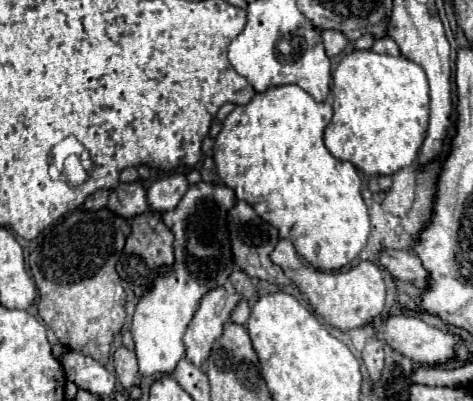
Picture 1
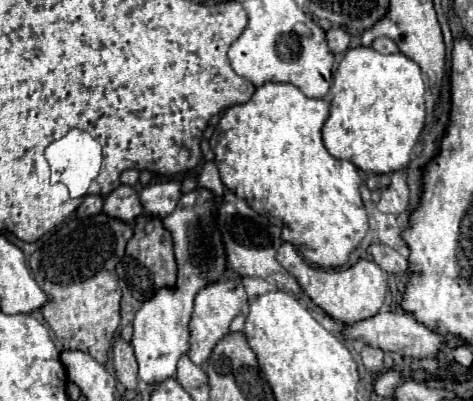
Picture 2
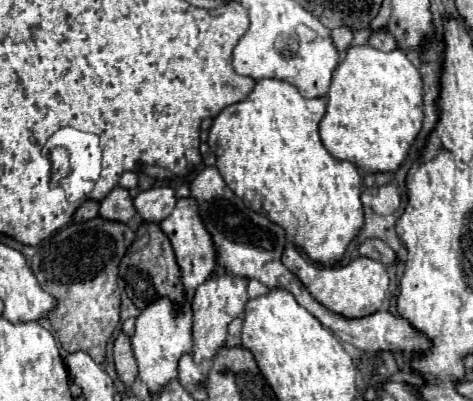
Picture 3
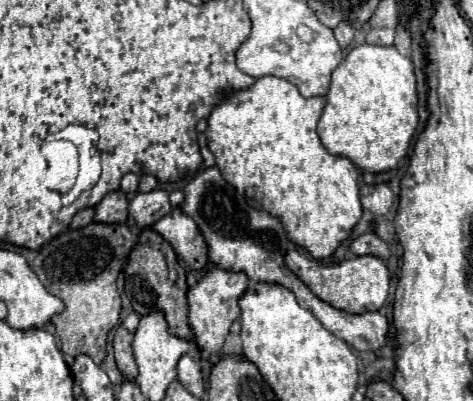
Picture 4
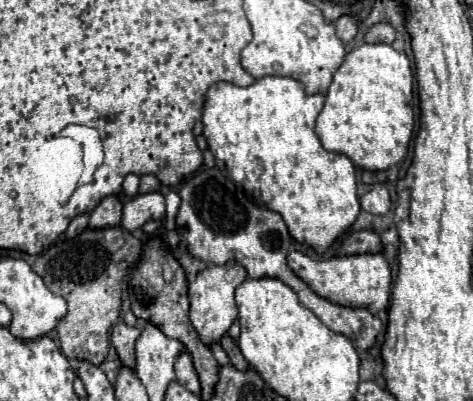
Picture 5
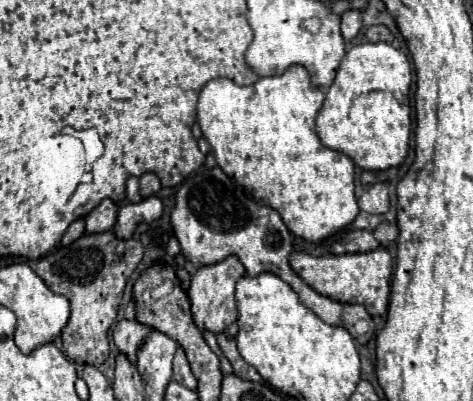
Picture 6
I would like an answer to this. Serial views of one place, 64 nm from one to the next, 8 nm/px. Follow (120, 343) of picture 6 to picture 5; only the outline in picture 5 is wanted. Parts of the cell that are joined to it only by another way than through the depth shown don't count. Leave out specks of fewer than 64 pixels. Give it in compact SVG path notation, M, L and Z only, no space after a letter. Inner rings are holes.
M124 322L116 324L112 330L112 344L118 352L120 364L128 366L130 370L134 370L136 364L136 356L134 356L134 342L140 336L140 328L138 326L126 326Z

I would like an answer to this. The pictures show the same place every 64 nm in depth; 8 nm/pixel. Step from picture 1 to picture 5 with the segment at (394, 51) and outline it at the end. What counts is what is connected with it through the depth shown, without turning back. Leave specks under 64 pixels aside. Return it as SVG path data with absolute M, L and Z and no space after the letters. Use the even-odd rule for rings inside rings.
M374 24L368 32L366 32L366 38L364 38L368 44L378 44L378 42L384 42L384 44L392 44L394 40L394 28L390 24Z

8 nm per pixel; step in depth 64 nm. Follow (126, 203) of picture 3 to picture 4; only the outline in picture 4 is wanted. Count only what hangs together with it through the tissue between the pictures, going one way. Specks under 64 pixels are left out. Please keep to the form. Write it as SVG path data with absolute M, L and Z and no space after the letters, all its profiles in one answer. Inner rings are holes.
M114 190L96 206L94 220L104 220L106 224L128 220L128 198L122 190Z

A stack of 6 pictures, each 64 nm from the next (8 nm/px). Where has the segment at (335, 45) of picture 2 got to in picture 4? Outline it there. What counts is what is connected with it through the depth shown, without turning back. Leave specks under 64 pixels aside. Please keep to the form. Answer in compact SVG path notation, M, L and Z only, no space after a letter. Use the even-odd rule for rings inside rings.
M340 22L336 28L334 28L334 36L340 44L340 48L348 48L352 38L354 38L354 28L348 24L348 22Z

